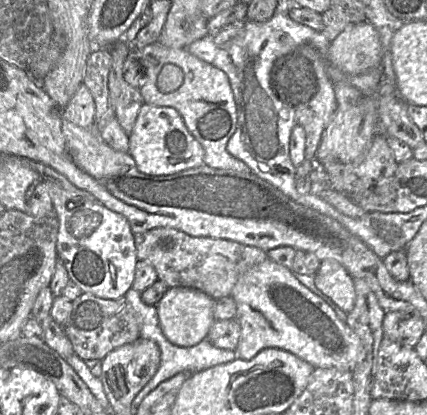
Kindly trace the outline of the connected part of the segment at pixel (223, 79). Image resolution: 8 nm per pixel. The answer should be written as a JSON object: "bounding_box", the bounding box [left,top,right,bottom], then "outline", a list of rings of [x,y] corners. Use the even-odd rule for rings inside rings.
{"bounding_box":[131,42,250,172],"outline":[[[159,42],[147,45],[142,49],[137,49],[131,45],[131,51],[136,52],[136,56],[140,60],[143,67],[142,82],[138,87],[139,93],[142,97],[143,103],[153,106],[172,107],[179,112],[187,129],[200,143],[204,151],[203,162],[205,165],[217,168],[234,170],[239,172],[250,171],[248,166],[242,161],[234,158],[227,151],[227,142],[235,132],[237,126],[237,104],[226,74],[217,67],[199,59],[191,54],[188,49],[169,48]],[[166,64],[174,64],[178,66],[183,72],[183,81],[178,89],[175,91],[164,93],[157,87],[157,76],[162,67]]]}

